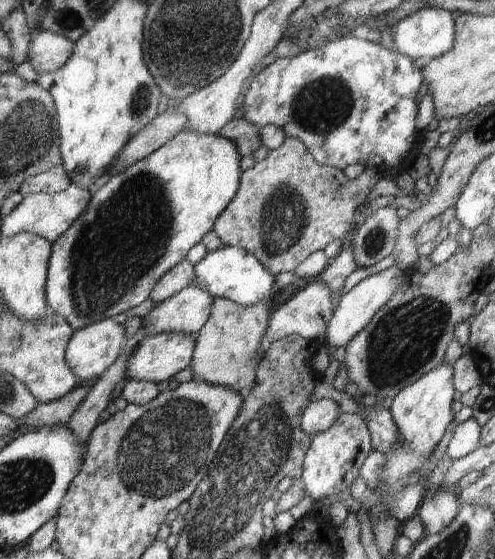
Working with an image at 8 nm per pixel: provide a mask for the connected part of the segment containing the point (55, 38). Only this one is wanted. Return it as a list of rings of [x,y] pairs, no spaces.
[[[36,29],[31,35],[25,61],[37,74],[49,74],[69,60],[73,44],[64,36]]]

